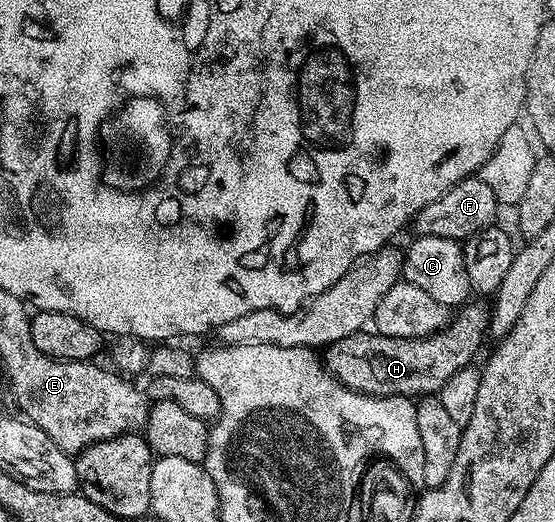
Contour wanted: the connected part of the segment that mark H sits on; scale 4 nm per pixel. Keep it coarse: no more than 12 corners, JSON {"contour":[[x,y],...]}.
{"contour":[[460,306],[416,341],[376,331],[324,346],[323,368],[372,397],[440,394],[474,364],[490,310]]}

